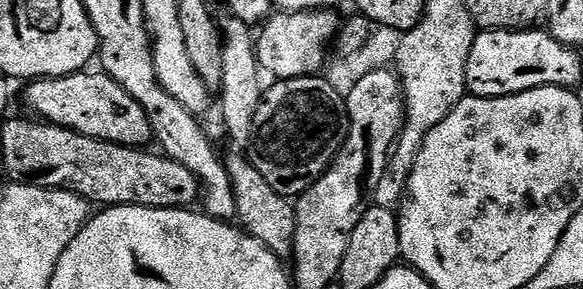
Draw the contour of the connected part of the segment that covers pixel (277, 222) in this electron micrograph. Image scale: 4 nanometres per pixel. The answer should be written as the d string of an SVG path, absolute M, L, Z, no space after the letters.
M233 153L225 155L224 161L228 180L232 180L232 196L236 196L237 221L241 229L260 240L260 244L264 244L264 248L268 248L268 252L272 252L278 258L293 259L296 240L295 203L280 196L280 192L276 192L276 188L272 188L272 184L268 184L268 180L260 176L260 168L256 168L245 153Z

